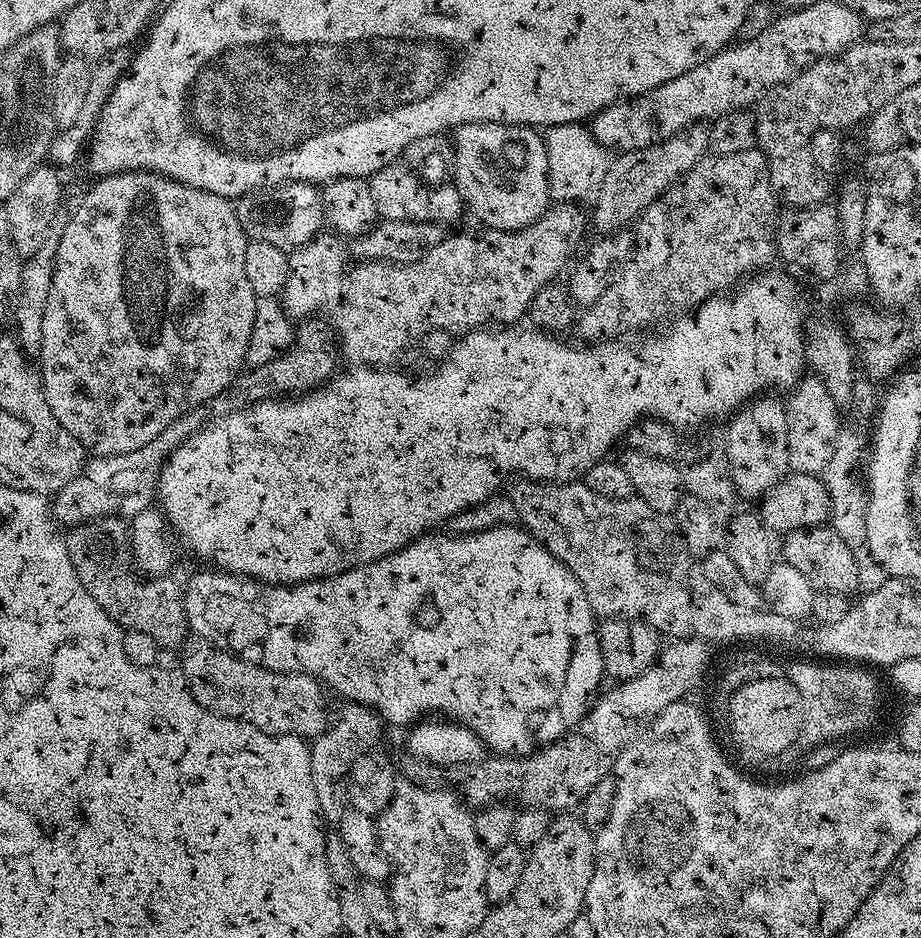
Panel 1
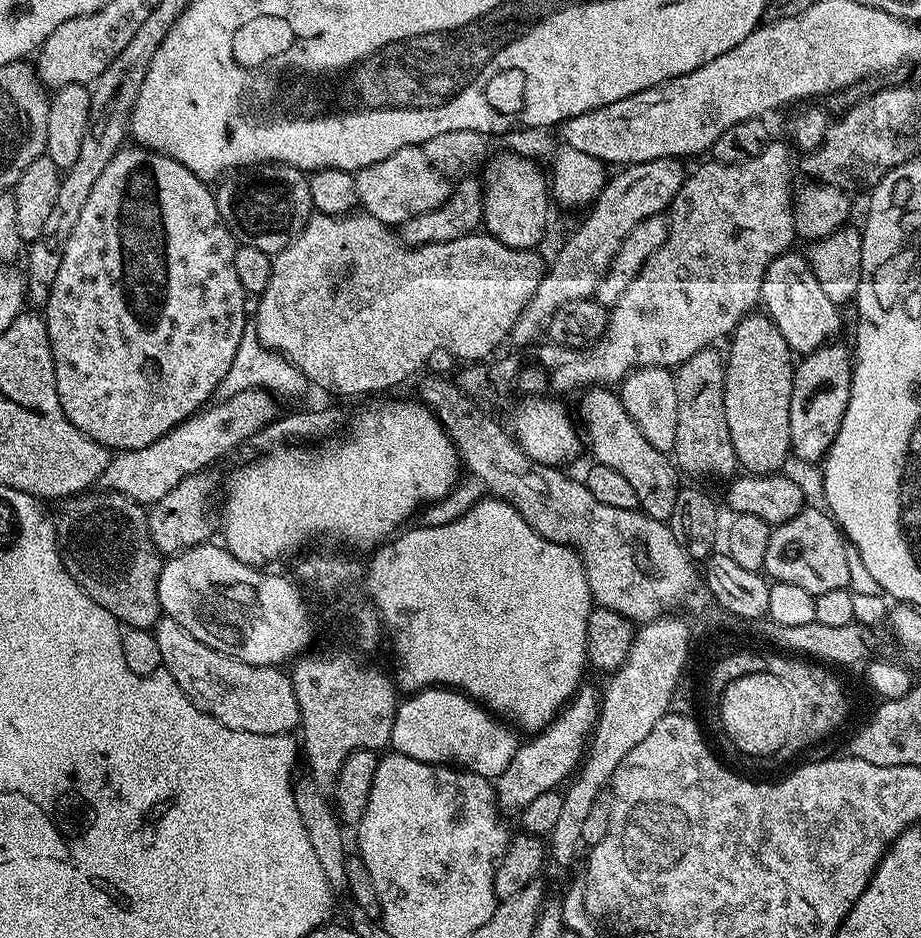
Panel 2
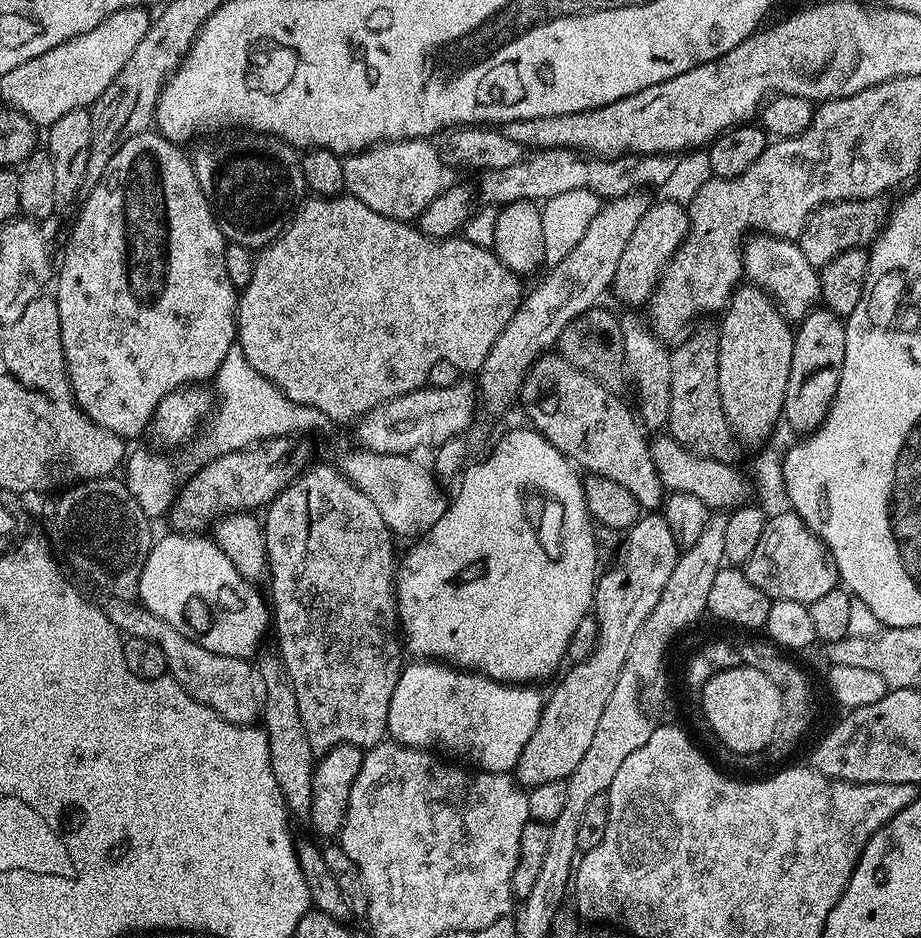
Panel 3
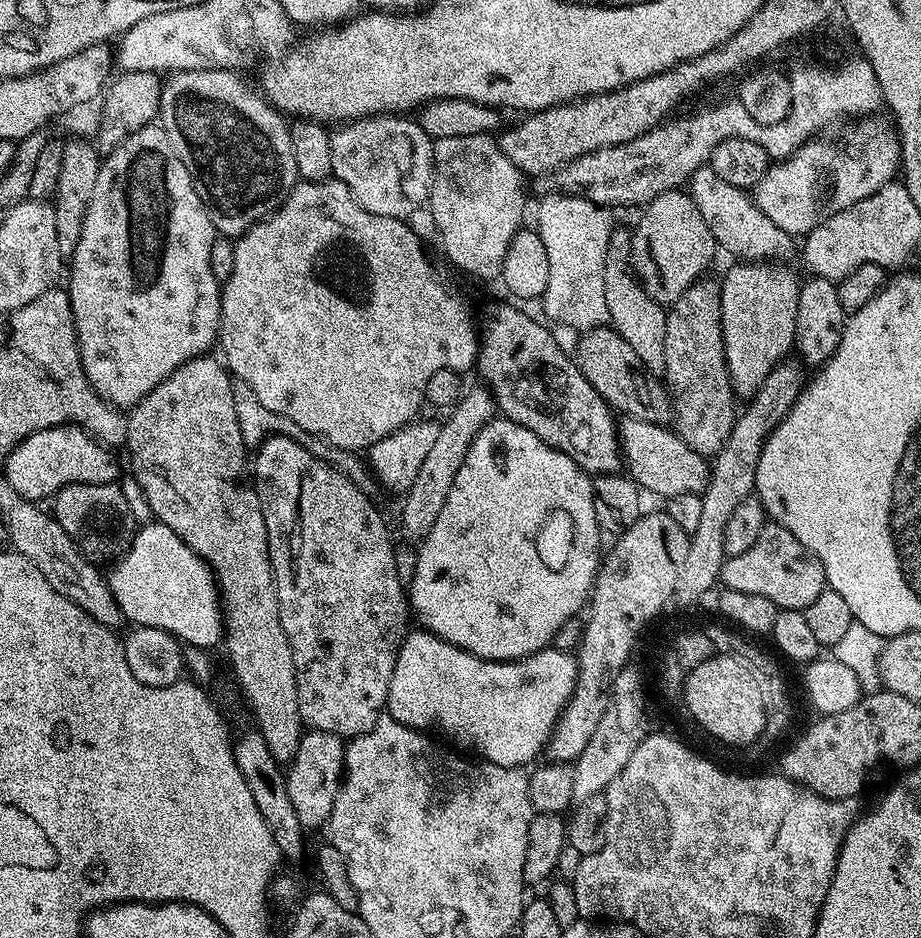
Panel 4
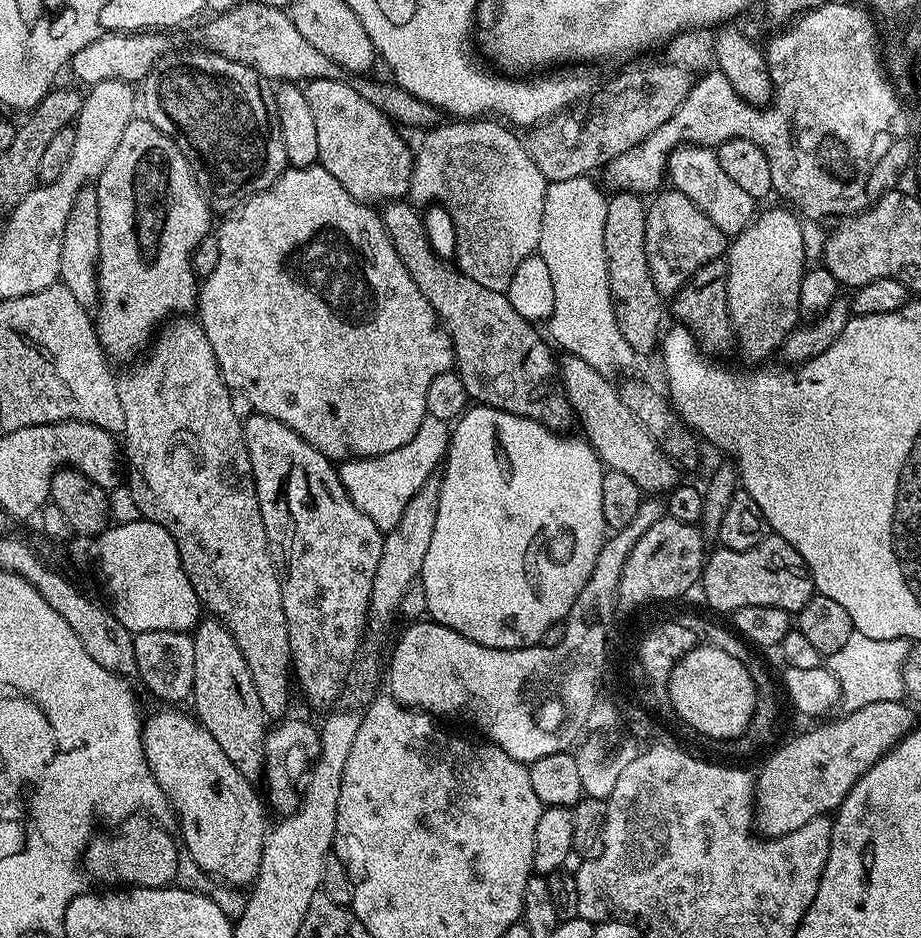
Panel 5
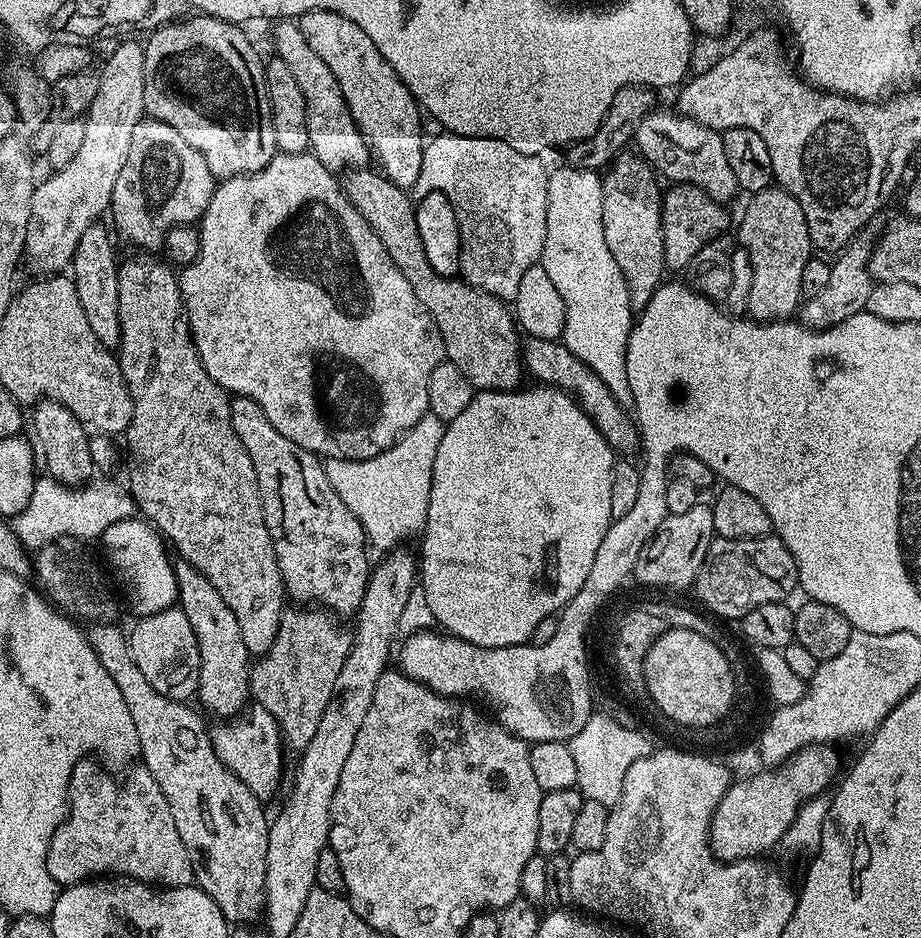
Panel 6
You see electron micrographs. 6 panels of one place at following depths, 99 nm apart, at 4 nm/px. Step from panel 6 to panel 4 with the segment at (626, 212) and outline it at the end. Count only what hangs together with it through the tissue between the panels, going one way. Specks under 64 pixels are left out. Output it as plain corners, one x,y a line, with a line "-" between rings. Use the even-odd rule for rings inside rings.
613,227
610,242
606,246
606,258
602,270
602,282
606,294
606,310
611,327
615,328
626,342
642,358
649,372
660,374
664,371
666,362
666,318
668,317
665,305
654,302
650,294
640,285
636,271
632,268
632,233
626,227

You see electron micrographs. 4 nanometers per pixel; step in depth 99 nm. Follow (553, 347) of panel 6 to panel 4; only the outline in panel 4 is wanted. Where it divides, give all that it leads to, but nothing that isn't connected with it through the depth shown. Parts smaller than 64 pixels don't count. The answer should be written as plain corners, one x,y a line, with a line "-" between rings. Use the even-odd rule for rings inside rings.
633,416
619,421
620,451
627,475
631,476
645,493
667,498
674,494
703,493
708,485
710,464
698,450
686,446
684,439
671,427
642,422

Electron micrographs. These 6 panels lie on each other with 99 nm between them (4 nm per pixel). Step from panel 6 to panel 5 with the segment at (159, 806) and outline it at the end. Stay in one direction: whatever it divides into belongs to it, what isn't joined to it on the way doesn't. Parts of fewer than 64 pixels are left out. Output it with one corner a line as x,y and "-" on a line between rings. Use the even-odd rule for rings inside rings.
137,814
134,816
128,816
124,820
119,821
118,826
113,827
116,828
112,832
112,836
100,836
100,834
93,835
92,839
88,841
87,846
84,848
84,854
82,857
82,868
85,873
89,877
92,876
96,880
101,880
101,885
104,886
135,886
138,888
163,888
165,886
171,885
173,881
177,879
178,876
178,869
182,863
182,856
179,856
178,853
176,853
176,844
177,841
174,839
172,841
172,836
170,833
167,832
166,829
164,829
165,825
163,823
157,822
153,817
147,815
147,814

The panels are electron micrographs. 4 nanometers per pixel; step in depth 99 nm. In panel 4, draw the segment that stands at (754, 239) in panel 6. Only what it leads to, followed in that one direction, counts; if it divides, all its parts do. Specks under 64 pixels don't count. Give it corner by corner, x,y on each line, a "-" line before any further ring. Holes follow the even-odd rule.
736,262
720,285
720,313
726,366
733,393
751,398
796,343
801,281
780,262

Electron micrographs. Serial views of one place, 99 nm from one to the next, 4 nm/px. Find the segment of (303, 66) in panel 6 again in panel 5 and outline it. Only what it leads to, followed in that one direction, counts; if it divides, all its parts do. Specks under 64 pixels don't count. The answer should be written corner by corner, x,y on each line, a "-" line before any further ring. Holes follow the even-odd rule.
318,78
303,85
306,102
310,102
310,111
314,113
314,123
318,130
318,163
330,170
330,174
334,174
334,178
338,178
338,182
342,182
342,186
356,200
387,202
405,199
412,184
413,149
408,149
407,142
400,137
401,129
393,123
388,113
374,106
371,100
362,98
356,87
347,82
344,78

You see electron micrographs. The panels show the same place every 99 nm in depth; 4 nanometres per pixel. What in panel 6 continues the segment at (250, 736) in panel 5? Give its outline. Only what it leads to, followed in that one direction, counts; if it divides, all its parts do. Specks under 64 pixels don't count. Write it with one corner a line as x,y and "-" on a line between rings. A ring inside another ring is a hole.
177,559
176,598
178,607
190,618
194,626
194,636
198,638
200,650
200,686
198,689
199,707
205,713
213,712
216,718
231,718
240,715
250,700
252,691
252,664
246,642
242,642
242,630
238,618
234,618
226,598
214,590
214,585
195,566

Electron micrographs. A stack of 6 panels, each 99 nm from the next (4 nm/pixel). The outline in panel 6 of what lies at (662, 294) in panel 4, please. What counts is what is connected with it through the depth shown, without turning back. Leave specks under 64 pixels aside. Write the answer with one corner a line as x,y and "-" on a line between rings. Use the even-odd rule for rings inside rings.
672,184
663,193
662,202
662,246
664,247
664,262
669,269
687,269
694,254
706,246
706,242
717,240
725,235
728,229
728,212
721,201
710,198
706,190
693,184

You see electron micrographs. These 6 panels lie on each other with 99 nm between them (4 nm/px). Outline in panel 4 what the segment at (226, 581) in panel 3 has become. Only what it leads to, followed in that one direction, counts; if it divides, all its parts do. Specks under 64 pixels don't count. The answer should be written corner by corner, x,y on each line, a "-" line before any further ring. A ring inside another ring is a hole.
148,522
137,527
132,543
115,564
116,569
113,570
112,577
107,577
106,583
129,625
166,630
177,640
194,648
212,650
215,644
221,643
222,605
220,589
216,587
216,577
212,575
208,563
197,552
190,550
190,546
182,542
182,538
178,538
178,534
170,530
170,526

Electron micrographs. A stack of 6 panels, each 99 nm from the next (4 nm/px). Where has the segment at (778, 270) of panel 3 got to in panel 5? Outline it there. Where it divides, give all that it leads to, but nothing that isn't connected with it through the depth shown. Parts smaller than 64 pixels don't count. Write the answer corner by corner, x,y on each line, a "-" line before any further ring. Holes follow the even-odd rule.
685,144
668,155
667,179
672,180
671,187
677,192
686,194
718,226
718,230
731,238
740,233
751,220
756,217
758,201
722,170
722,162
718,162
715,148
703,148
697,144

